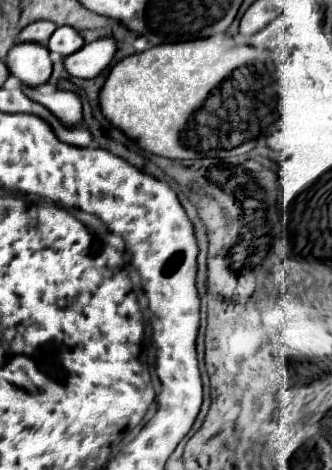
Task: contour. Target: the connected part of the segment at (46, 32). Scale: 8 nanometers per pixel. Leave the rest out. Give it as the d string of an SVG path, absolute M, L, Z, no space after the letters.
M46 19L34 21L34 23L30 23L26 29L22 29L22 33L18 35L16 41L18 41L18 43L20 43L20 41L36 41L36 43L46 45L48 39L50 39L50 35L54 33L54 29L56 29L56 23L50 23L50 21L46 21Z

